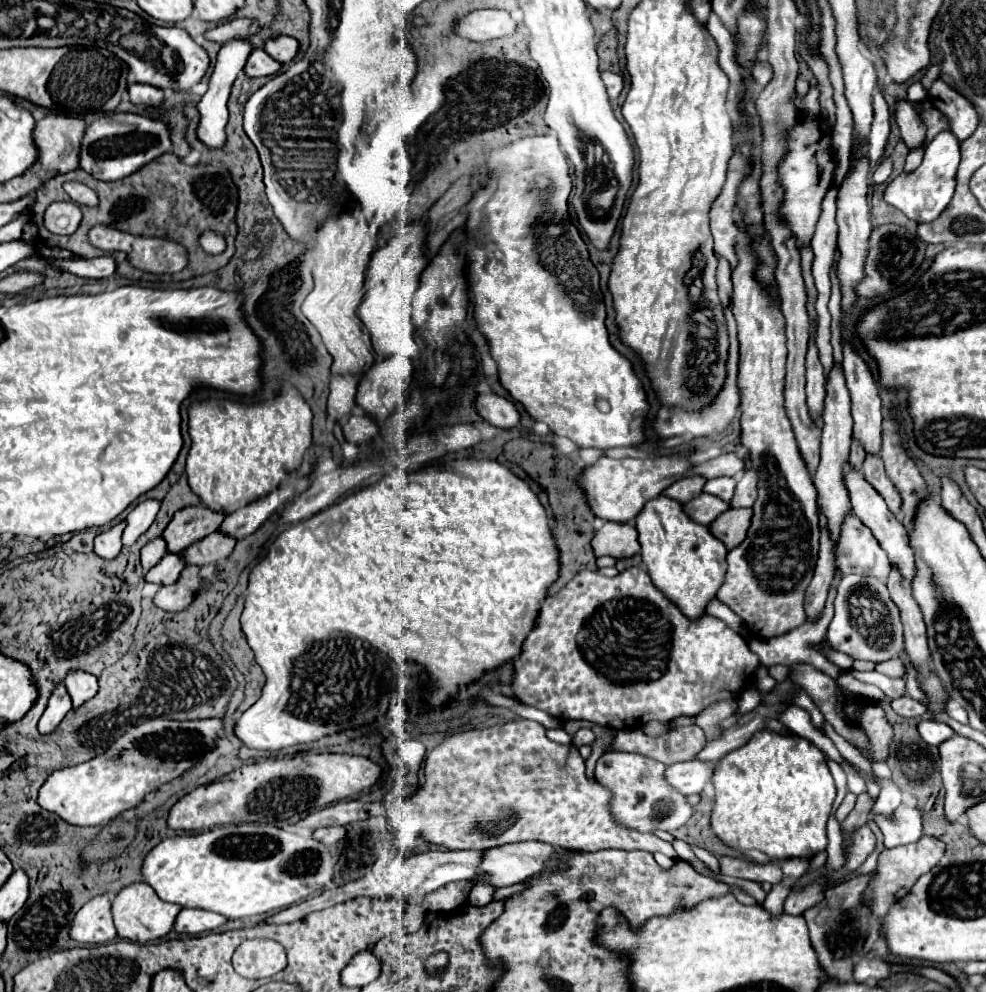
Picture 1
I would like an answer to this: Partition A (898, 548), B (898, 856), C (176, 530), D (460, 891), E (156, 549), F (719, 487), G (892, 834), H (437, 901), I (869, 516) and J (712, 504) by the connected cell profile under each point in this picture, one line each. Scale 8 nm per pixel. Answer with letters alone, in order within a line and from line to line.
A I
B
C
D H
E
F
G
J

